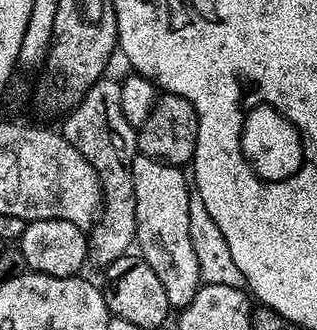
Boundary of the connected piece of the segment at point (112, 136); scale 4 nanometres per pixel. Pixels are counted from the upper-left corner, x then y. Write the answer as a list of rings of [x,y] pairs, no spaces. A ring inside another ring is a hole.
[[[106,82],[92,86],[79,105],[62,119],[61,125],[63,138],[69,140],[69,144],[73,144],[73,148],[77,148],[89,164],[93,164],[103,185],[103,209],[89,230],[89,258],[100,268],[106,268],[124,257],[135,242],[135,189],[131,165],[137,153],[137,130],[131,127],[123,111],[125,95],[120,83]]]

